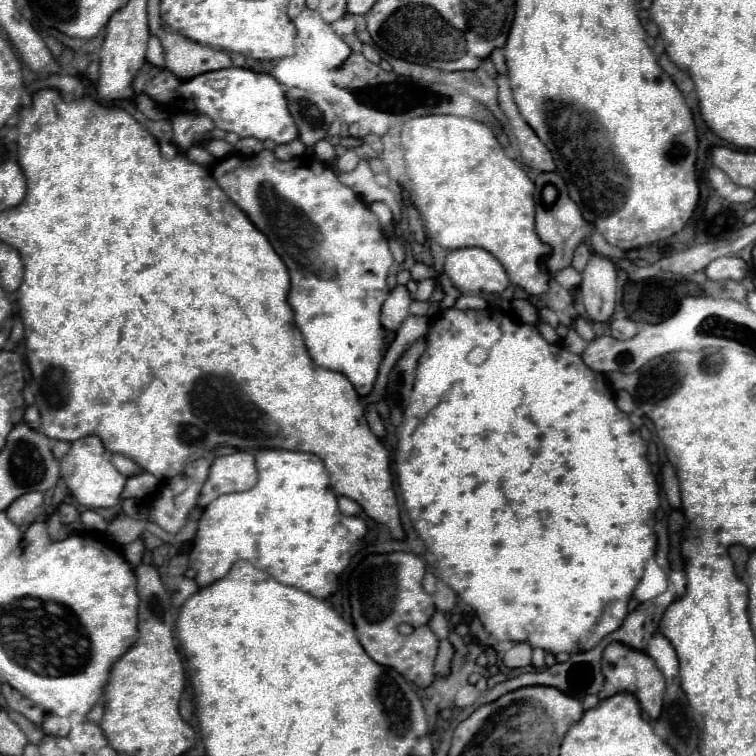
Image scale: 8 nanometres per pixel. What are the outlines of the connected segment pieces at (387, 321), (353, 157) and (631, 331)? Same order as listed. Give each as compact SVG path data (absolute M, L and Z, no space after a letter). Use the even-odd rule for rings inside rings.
M404 285L394 287L382 307L382 325L390 331L398 331L402 321L408 317L410 303L412 303L410 291Z
M350 149L350 151L346 151L344 155L340 155L338 159L336 159L336 171L342 171L342 173L350 173L350 171L354 171L356 169L356 165L358 165L358 155Z
M616 319L610 325L612 337L616 339L632 339L638 333L638 323L634 323L632 319Z

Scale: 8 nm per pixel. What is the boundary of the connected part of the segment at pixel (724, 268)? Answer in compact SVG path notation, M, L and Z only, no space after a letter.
M720 257L706 267L706 275L712 281L720 281L720 279L742 281L750 273L752 273L752 265L740 257Z

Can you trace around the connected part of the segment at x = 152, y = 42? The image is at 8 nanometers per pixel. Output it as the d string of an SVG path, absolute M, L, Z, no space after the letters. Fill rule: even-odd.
M150 36L148 50L149 52L146 53L146 60L156 67L166 69L166 53L164 53L164 47L162 47L157 37Z

